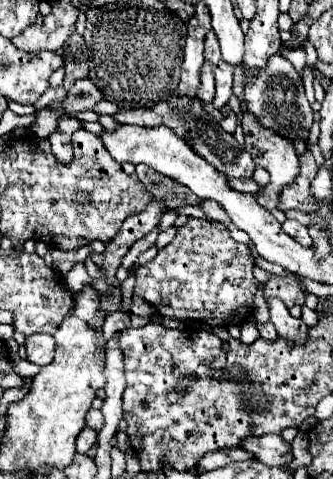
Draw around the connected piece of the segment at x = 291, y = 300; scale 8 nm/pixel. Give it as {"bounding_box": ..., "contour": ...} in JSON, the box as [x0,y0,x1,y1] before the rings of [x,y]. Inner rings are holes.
{"bounding_box":[265,275,303,307],"contour":[[[273,275],[265,285],[265,299],[281,299],[287,307],[303,305],[303,287],[295,277],[277,277]]]}

